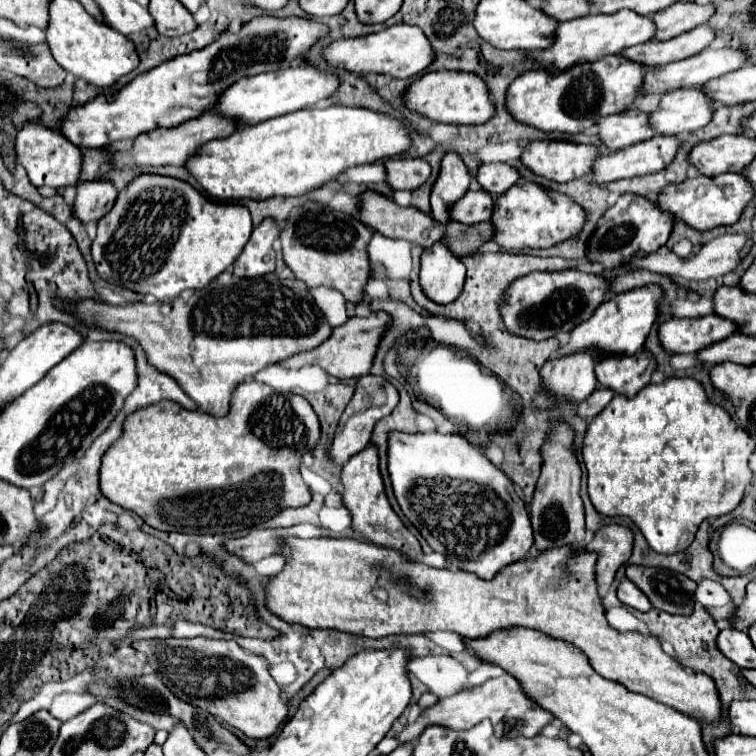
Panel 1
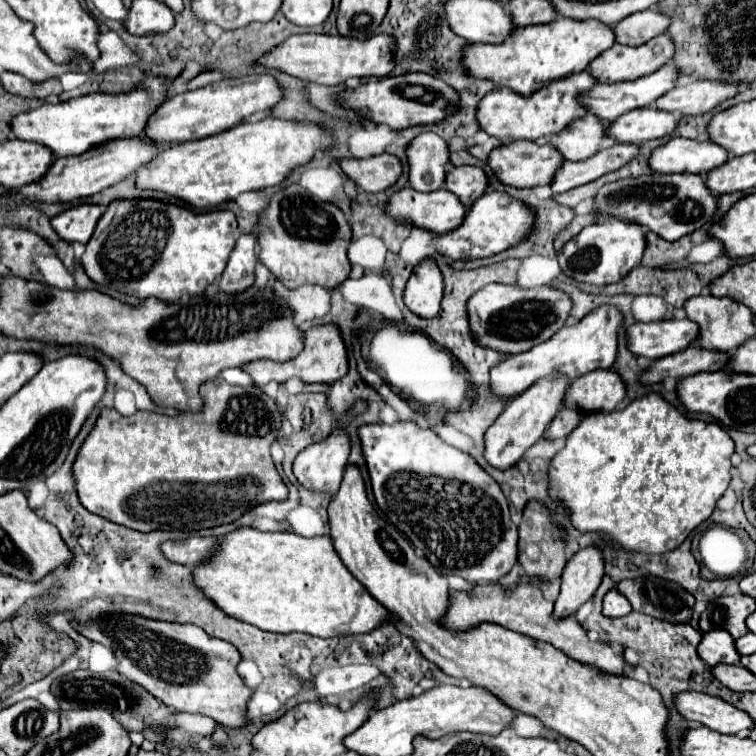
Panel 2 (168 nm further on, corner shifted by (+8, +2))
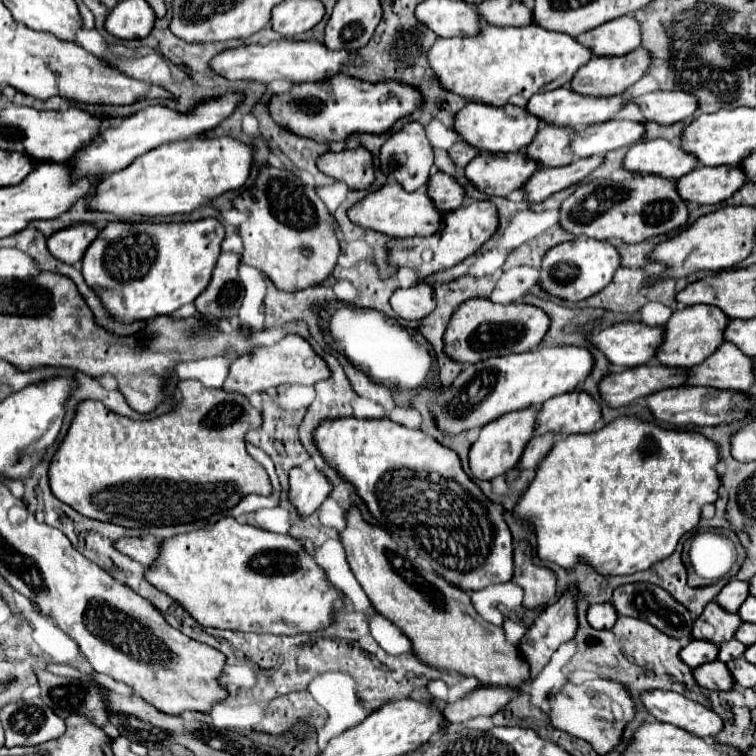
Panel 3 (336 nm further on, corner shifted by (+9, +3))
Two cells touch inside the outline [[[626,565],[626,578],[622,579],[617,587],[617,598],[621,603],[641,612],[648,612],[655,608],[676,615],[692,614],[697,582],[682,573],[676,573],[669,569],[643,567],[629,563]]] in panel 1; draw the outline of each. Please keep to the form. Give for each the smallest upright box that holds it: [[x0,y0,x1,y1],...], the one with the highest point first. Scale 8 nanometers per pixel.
[[626,565,697,615],[617,578,652,612]]

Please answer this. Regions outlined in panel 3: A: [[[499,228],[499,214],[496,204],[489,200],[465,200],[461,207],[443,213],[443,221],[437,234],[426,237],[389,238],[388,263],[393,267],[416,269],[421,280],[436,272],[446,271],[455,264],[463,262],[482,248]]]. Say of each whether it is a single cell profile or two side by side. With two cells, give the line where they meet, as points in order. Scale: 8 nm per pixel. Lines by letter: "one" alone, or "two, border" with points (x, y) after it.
A: one

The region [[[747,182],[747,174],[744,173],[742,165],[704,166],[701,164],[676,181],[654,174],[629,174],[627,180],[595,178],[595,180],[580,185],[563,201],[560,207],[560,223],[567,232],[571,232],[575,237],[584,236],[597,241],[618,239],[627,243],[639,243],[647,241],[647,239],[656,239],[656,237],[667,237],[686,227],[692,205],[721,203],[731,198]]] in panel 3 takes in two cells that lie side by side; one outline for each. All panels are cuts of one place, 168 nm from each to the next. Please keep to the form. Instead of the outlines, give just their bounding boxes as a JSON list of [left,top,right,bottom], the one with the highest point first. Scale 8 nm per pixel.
[[676,165,747,205],[560,174,691,243]]

